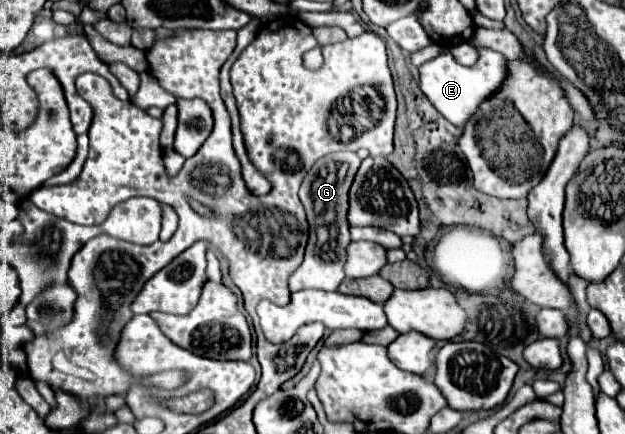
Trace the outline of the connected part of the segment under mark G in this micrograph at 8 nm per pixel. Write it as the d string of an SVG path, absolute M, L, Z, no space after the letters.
M339 151L321 157L305 175L301 183L301 203L307 211L309 221L309 245L305 251L305 261L301 267L291 275L289 289L323 289L323 291L337 291L341 281L345 279L345 247L351 243L349 237L349 185L361 165L357 153Z

